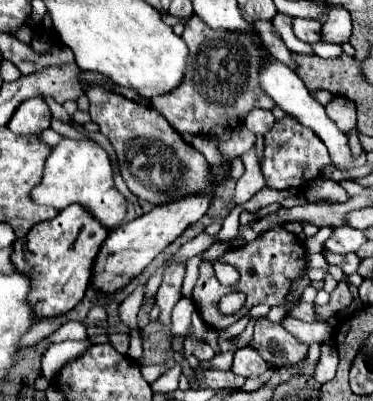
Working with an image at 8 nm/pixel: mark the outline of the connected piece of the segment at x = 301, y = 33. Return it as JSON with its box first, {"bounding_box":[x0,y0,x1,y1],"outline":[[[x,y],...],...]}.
{"bounding_box":[293,18,321,44],"outline":[[[295,18],[293,20],[293,32],[299,40],[307,44],[321,42],[321,22],[317,20],[305,20],[305,18]]]}

